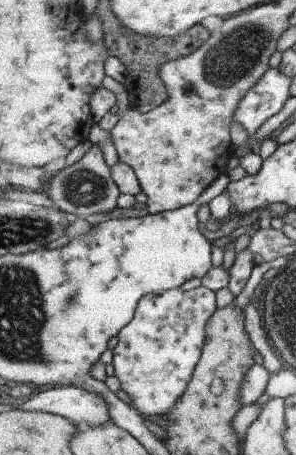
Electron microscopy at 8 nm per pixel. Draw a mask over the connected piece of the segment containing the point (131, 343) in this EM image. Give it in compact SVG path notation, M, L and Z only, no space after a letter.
M203 284L193 290L182 290L182 288L176 288L165 291L161 294L147 295L141 300L141 303L138 304L137 312L133 321L125 328L122 328L122 332L119 334L118 343L113 350L112 364L115 370L115 376L119 379L123 391L128 394L131 404L134 405L146 420L150 420L151 423L152 416L160 416L165 419L167 416L170 416L170 412L176 408L178 400L182 398L182 394L185 394L186 388L189 387L190 380L193 379L194 372L196 372L198 362L202 360L202 350L204 350L206 338L208 338L208 324L210 324L210 320L213 319L213 316L218 310L216 306L218 306L218 304L216 304L216 294Z

